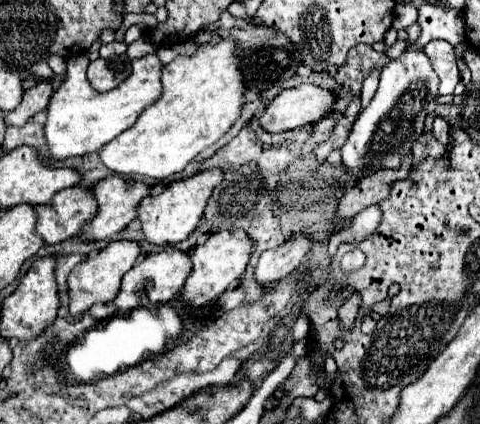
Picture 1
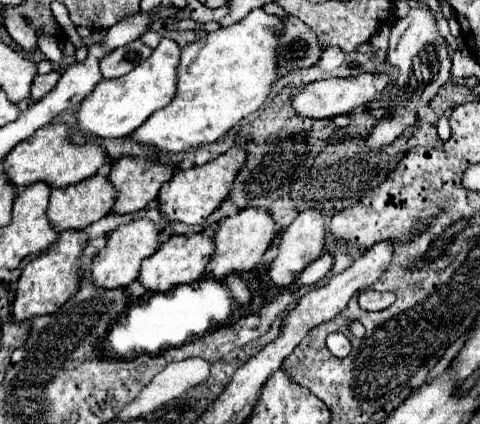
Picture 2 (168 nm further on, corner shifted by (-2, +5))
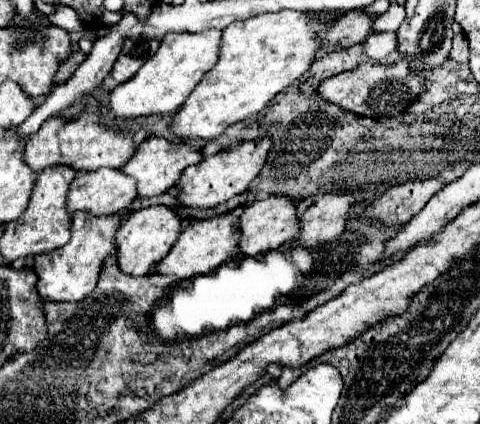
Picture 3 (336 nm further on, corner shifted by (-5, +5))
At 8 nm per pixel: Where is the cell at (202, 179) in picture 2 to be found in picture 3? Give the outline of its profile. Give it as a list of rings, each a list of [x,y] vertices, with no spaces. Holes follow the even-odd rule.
[[[270,138],[248,140],[248,142],[240,142],[232,150],[222,150],[210,158],[204,158],[202,162],[198,162],[194,166],[188,166],[178,180],[178,188],[180,188],[178,202],[188,208],[212,210],[218,204],[230,200],[232,196],[242,194],[248,188],[248,184],[258,176],[260,166],[264,166],[264,158],[266,158],[270,146],[272,146]]]

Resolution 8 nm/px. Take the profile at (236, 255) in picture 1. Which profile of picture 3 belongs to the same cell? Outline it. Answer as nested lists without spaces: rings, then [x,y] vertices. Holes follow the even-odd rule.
[[[268,196],[264,200],[252,202],[244,206],[240,216],[240,254],[244,256],[260,256],[268,250],[278,250],[284,242],[290,242],[298,234],[298,220],[296,220],[296,206],[298,200],[290,200],[284,196]]]

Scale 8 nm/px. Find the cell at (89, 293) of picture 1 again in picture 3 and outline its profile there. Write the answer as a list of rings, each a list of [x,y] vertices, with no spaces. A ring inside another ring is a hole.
[[[148,206],[128,214],[116,232],[116,258],[118,268],[130,276],[144,276],[158,264],[172,248],[180,234],[180,218],[166,206]]]

